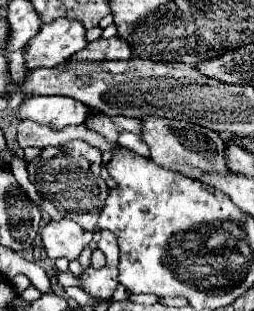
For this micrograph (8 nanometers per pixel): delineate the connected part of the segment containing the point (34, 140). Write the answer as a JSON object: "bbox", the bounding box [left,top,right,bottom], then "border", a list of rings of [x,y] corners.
{"bbox":[17,120,117,152],"border":[[[23,120],[23,122],[19,122],[19,128],[17,128],[17,142],[19,142],[21,148],[27,148],[27,146],[37,146],[37,148],[61,146],[67,140],[73,140],[73,138],[87,140],[89,144],[99,148],[101,152],[117,148],[117,146],[109,144],[101,134],[89,130],[85,124],[81,124],[81,126],[67,126],[63,130],[51,130],[49,126],[41,126],[37,122]]]}

